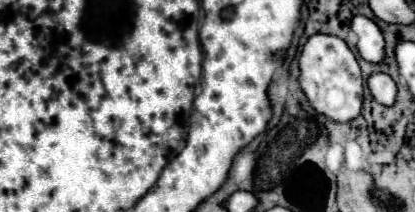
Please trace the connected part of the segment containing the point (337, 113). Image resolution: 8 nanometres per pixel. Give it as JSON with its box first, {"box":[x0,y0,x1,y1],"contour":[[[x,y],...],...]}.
{"box":[299,34,363,122],"contour":[[[315,34],[311,36],[299,54],[299,88],[307,96],[311,108],[327,116],[333,122],[351,122],[361,114],[363,106],[363,78],[361,68],[347,48],[347,44],[337,36]]]}

